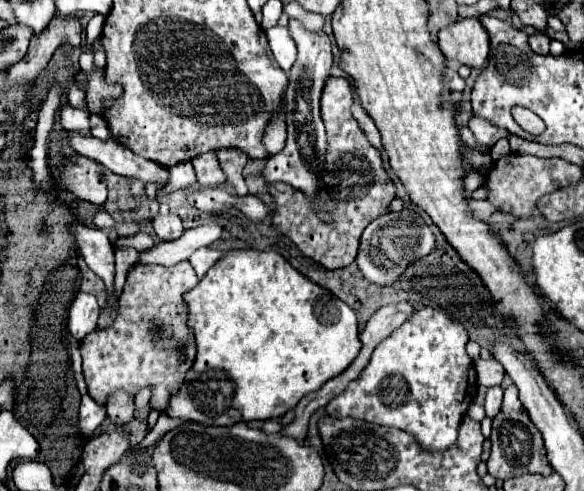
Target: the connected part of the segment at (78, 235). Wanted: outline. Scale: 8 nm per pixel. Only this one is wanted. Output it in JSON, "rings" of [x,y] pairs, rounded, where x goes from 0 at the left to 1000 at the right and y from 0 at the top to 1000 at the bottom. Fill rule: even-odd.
{"rings":[[[127,448],[120,452],[120,468],[140,525],[182,578],[182,615],[188,619],[188,640],[175,640],[168,648],[168,668],[185,668],[202,644],[205,611],[205,603],[195,603],[195,505],[185,481],[168,464],[151,464]]]}

